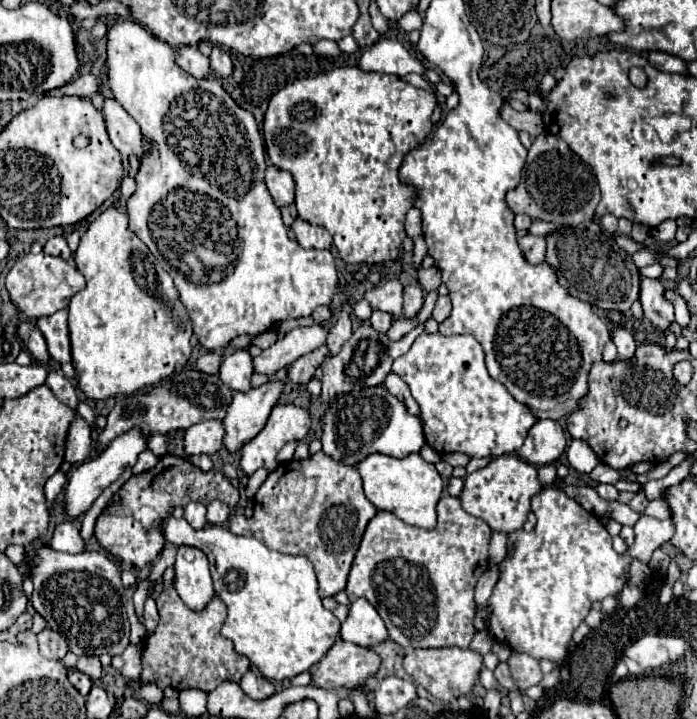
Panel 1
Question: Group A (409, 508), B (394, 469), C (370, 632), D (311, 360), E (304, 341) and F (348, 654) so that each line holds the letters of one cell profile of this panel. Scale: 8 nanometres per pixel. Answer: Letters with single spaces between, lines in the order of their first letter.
A B
C
D
E
F

